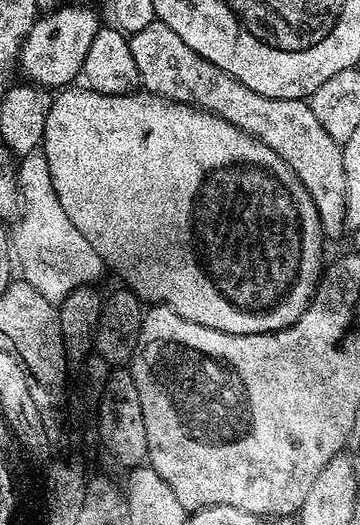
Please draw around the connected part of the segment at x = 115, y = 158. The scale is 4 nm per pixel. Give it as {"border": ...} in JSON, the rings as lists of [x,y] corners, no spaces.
{"border":[[[88,87],[77,88],[62,88],[54,96],[51,107],[45,112],[45,134],[39,149],[40,152],[45,154],[47,159],[47,167],[51,173],[53,193],[59,199],[59,207],[63,207],[63,211],[67,211],[67,219],[71,219],[71,223],[75,223],[75,227],[79,227],[79,235],[83,235],[83,239],[87,239],[87,243],[91,243],[91,247],[95,247],[95,251],[101,256],[106,266],[110,270],[114,269],[119,276],[125,277],[126,282],[124,281],[124,284],[146,302],[169,305],[183,319],[203,327],[209,327],[215,331],[230,333],[231,335],[259,335],[260,333],[274,333],[295,324],[303,315],[306,307],[311,303],[313,293],[317,289],[317,282],[323,276],[323,264],[321,265],[321,237],[323,238],[323,230],[321,228],[321,216],[311,199],[311,195],[301,186],[300,181],[298,181],[292,169],[286,166],[283,158],[275,151],[271,151],[271,147],[264,145],[257,137],[252,137],[247,131],[227,123],[227,119],[217,117],[206,109],[198,109],[196,105],[185,105],[181,101],[167,101],[157,93],[147,93],[144,91],[134,91],[132,93],[124,93],[123,95],[107,95],[106,93],[97,93]]]}

